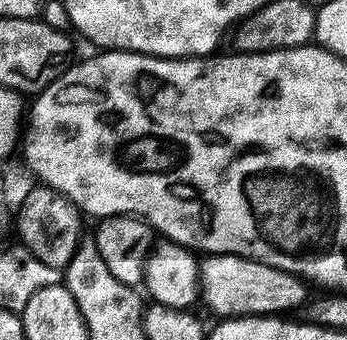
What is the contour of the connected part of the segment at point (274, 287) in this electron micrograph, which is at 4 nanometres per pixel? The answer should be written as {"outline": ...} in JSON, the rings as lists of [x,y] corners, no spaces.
{"outline":[[[207,254],[204,259],[197,266],[201,302],[213,313],[220,314],[220,319],[277,316],[281,310],[295,309],[307,298],[308,287],[302,279],[284,270],[275,270],[269,264],[236,254]]]}

